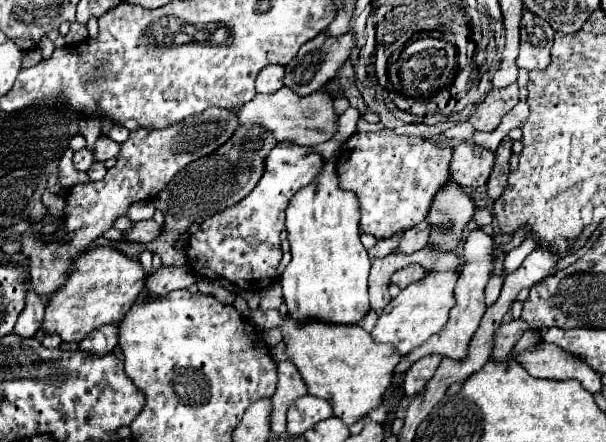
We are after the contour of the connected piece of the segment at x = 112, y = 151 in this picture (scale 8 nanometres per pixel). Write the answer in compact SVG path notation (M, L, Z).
M100 136L94 144L94 158L96 160L110 160L116 158L120 152L120 144L112 142L108 136Z

